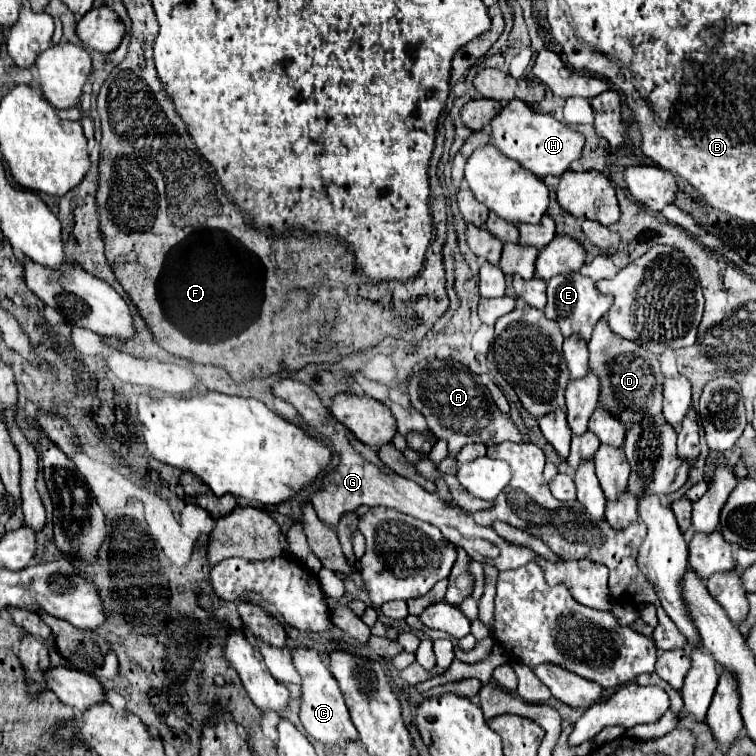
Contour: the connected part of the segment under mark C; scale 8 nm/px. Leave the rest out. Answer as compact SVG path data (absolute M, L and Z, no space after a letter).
M294 649L294 665L302 677L302 703L300 703L300 721L310 737L324 745L340 745L346 741L358 741L356 727L348 715L348 707L342 699L340 687L334 675L324 665L322 657L312 649Z

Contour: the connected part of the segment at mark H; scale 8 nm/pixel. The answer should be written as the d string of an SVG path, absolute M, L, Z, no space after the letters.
M510 101L490 123L492 127L492 145L504 153L506 157L516 159L524 169L532 171L538 179L544 179L546 175L560 177L564 171L568 171L570 163L580 159L584 135L578 131L562 125L550 115L542 115L534 111L530 105L522 101Z

